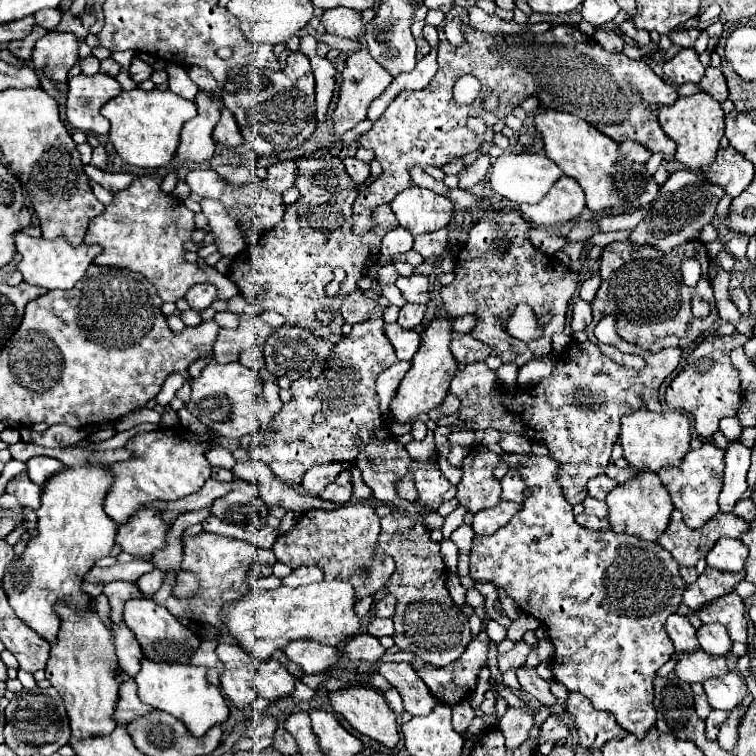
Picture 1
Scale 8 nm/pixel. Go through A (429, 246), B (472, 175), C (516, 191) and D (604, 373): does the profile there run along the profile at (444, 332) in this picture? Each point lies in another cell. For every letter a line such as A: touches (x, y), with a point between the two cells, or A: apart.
A: apart
B: apart
C: apart
D: touches (451, 380)

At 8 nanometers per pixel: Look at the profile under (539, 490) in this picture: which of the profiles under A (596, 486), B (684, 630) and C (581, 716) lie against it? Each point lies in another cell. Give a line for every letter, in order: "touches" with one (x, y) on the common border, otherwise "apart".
A: apart
B: touches (668, 634)
C: touches (601, 710)

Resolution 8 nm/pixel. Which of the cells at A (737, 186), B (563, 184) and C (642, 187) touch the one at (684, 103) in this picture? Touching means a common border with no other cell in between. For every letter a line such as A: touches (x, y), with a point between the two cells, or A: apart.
A: touches (712, 162)
B: apart
C: apart

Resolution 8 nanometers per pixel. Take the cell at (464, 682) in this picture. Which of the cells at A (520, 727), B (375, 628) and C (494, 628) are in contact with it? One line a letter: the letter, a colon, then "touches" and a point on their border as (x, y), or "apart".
A: apart
B: apart
C: touches (487, 634)

